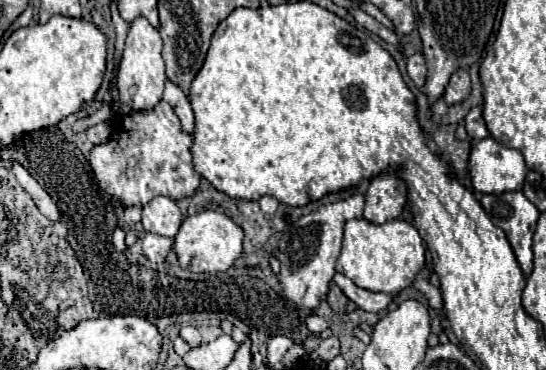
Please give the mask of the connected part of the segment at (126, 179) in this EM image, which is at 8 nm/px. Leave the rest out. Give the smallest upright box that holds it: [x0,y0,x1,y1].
[88,101,200,209]

